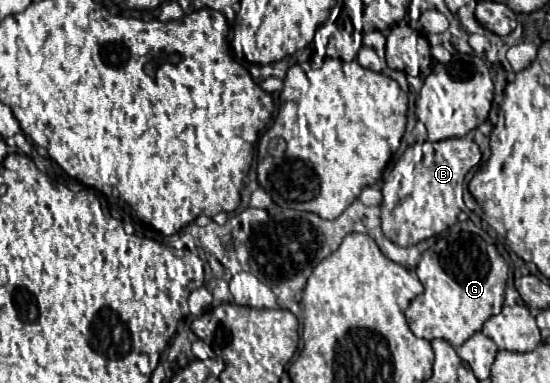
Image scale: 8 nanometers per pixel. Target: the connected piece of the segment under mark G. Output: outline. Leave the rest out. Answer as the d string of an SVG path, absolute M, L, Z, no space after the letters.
M466 231L442 235L434 247L422 253L416 273L424 285L424 293L410 303L404 315L412 333L426 341L446 339L454 347L460 347L482 329L488 317L498 315L504 305L508 265L498 249L478 235Z

